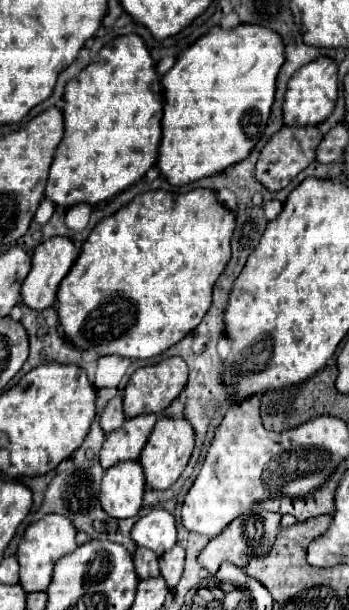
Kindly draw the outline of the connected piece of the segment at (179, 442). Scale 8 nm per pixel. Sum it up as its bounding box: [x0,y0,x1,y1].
[139,416,195,490]

